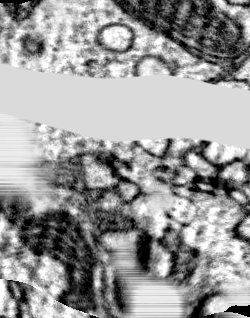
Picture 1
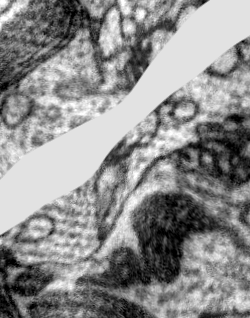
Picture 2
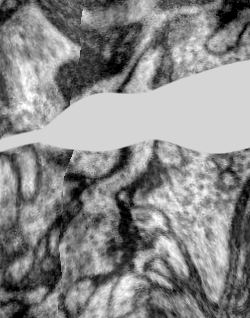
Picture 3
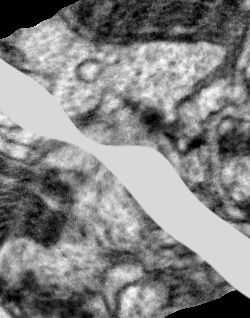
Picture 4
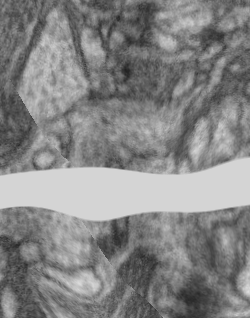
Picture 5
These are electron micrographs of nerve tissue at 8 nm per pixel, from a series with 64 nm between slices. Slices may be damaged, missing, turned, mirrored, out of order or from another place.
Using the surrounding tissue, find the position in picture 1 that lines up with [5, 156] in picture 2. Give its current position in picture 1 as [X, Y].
[64, 39]

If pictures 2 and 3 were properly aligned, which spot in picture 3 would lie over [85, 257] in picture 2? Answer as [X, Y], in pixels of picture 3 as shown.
[160, 16]

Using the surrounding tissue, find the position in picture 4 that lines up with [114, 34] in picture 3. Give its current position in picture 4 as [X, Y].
[30, 198]

